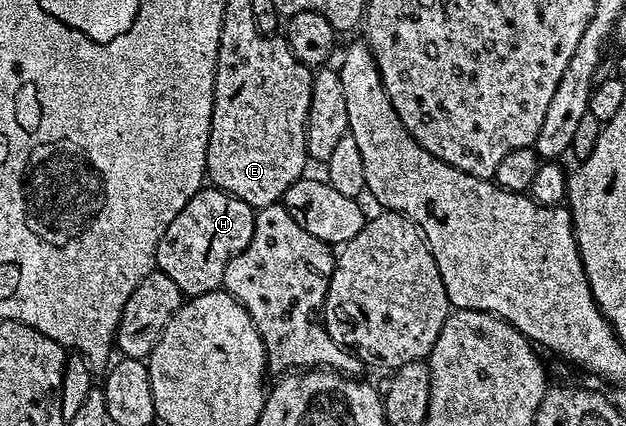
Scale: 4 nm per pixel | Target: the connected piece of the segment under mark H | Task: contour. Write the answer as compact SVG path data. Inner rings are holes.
M204 189L197 192L189 205L185 205L185 209L181 209L181 213L163 229L155 254L155 267L172 279L184 296L220 290L229 261L241 253L253 237L255 213L256 208L226 191Z

